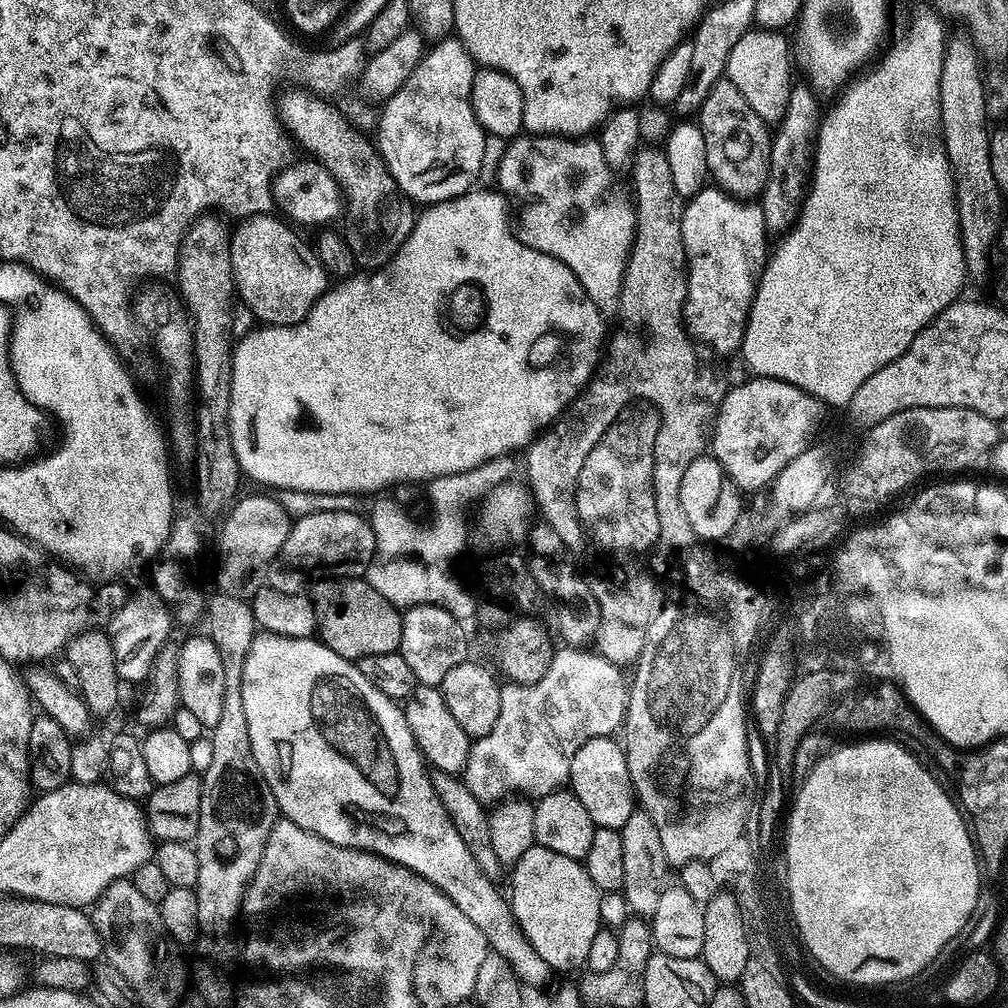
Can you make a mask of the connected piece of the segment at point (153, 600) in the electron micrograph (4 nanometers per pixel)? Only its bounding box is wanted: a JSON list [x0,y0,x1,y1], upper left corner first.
[106,590,174,681]

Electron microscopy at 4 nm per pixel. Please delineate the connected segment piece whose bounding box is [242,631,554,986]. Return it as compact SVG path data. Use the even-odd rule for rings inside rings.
M261 631L254 638L246 654L246 666L242 666L242 706L246 710L246 722L250 726L250 746L254 750L254 762L258 762L276 799L279 815L283 819L302 826L302 830L318 834L318 838L326 838L326 842L334 842L334 846L361 848L364 852L373 852L387 860L393 860L396 864L406 866L422 878L426 878L435 888L442 890L442 894L446 894L450 902L454 902L454 906L458 906L458 910L462 910L462 914L466 914L466 918L470 918L470 922L478 926L478 930L482 930L489 949L501 955L510 964L514 974L524 986L544 984L554 976L554 969L537 954L534 946L530 946L526 934L518 926L509 897L505 893L503 896L496 889L497 885L484 873L482 866L474 862L474 854L466 850L466 842L462 842L458 830L454 830L454 822L450 822L438 794L434 794L432 777L424 757L414 742L414 734L410 734L410 726L406 726L403 707L386 694L382 694L382 690L378 690L378 686L374 686L374 682L370 682L370 678L366 678L366 674L362 674L362 670L358 670L353 661L334 654L334 650L330 650L318 638L290 638Z

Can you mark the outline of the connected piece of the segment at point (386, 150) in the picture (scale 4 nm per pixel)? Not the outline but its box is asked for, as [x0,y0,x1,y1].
[374,38,486,206]

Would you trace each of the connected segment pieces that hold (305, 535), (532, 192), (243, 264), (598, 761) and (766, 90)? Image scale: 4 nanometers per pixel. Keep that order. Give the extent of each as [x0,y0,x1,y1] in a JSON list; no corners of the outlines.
[[278,510,376,568],[499,134,636,313],[230,213,330,326],[569,735,634,830],[726,27,794,126]]

